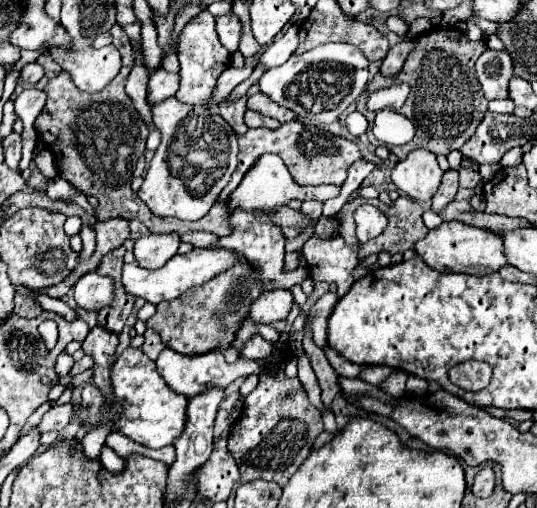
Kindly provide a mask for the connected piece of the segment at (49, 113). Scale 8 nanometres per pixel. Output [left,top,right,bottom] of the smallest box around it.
[35,25,231,237]

